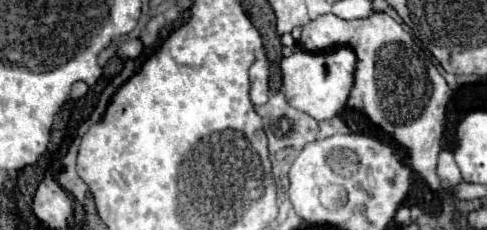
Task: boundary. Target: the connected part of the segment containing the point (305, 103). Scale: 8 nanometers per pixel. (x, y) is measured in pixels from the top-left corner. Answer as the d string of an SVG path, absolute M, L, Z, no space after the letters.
M349 47L331 49L327 53L309 53L299 49L281 61L281 73L283 93L289 105L301 109L303 113L309 113L317 121L325 121L339 115L347 103L349 91L353 87L355 53Z

